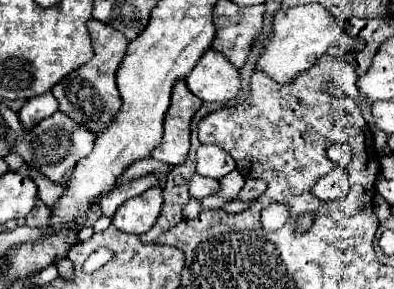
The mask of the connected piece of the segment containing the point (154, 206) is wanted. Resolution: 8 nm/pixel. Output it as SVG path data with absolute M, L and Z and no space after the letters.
M150 188L144 194L126 200L112 216L112 224L128 234L144 234L158 220L162 204L162 188Z

